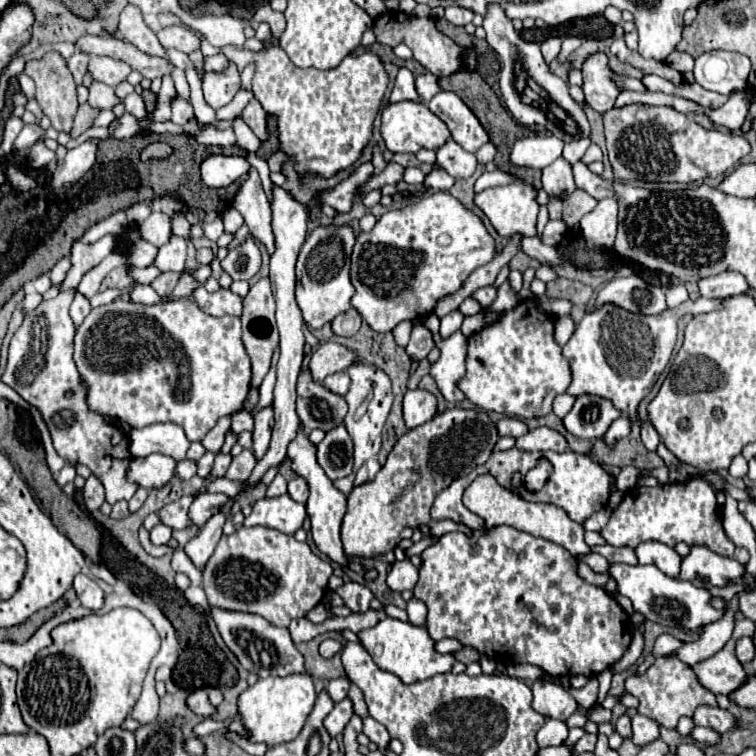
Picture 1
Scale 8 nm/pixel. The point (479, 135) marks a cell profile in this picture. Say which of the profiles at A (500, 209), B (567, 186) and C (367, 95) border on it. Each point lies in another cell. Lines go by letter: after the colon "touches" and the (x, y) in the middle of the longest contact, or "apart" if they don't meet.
A: apart
B: apart
C: apart

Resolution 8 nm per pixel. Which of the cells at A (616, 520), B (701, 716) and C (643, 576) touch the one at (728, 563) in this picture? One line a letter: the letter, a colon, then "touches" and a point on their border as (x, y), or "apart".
A: touches (711, 550)
B: apart
C: touches (692, 583)

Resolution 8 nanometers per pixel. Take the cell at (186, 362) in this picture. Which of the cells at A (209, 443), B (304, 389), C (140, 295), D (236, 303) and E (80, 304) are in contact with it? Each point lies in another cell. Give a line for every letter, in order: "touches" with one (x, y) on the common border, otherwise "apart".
A: touches (214, 425)
B: apart
C: touches (144, 303)
D: touches (211, 314)
E: touches (84, 317)

